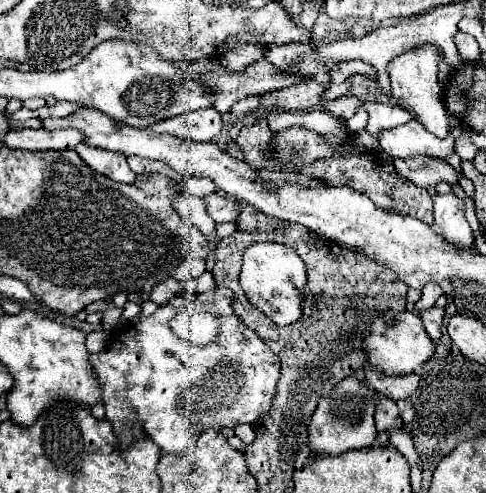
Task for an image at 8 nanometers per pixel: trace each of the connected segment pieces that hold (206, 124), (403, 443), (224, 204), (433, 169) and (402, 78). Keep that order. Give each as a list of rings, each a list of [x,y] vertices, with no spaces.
[[[214,107],[188,111],[186,115],[178,115],[178,117],[154,123],[148,129],[154,133],[170,133],[190,141],[212,141],[222,131],[222,115]]]
[[[388,431],[388,433],[390,433],[390,445],[396,447],[406,457],[406,461],[410,465],[420,465],[420,459],[418,459],[418,455],[414,451],[410,435],[404,433],[404,431]]]
[[[218,193],[210,195],[204,199],[206,205],[208,205],[208,215],[216,221],[216,223],[236,223],[238,219],[238,203],[230,197],[220,197]]]
[[[428,157],[394,159],[394,167],[402,177],[424,189],[432,189],[442,181],[448,185],[460,183],[460,173],[452,169],[450,163],[440,159],[428,159]]]
[[[422,45],[418,49],[412,49],[410,53],[404,53],[390,61],[388,75],[392,85],[392,99],[398,107],[410,111],[416,121],[420,121],[430,133],[444,139],[448,137],[448,113],[440,99],[442,87],[438,85],[438,47],[436,45]]]

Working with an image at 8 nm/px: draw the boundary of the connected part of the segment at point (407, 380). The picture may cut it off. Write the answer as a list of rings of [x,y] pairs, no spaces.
[[[366,367],[366,385],[370,385],[372,389],[376,389],[378,393],[386,395],[392,401],[400,401],[400,399],[408,399],[416,387],[420,377],[416,373],[404,375],[404,377],[384,377],[376,371],[372,371],[370,367]]]

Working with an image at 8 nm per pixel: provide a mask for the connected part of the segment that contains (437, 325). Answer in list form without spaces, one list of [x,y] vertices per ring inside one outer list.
[[[432,307],[432,309],[422,311],[420,317],[424,321],[424,329],[426,329],[428,337],[432,337],[432,341],[438,343],[440,337],[442,337],[442,317],[444,317],[444,311],[438,309],[438,307]]]

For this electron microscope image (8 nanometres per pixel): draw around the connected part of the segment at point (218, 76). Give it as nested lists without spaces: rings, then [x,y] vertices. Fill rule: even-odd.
[[[210,59],[210,61],[180,61],[178,63],[180,67],[190,67],[190,69],[196,69],[198,73],[202,73],[202,81],[206,85],[210,85],[214,91],[216,91],[216,103],[214,107],[220,111],[220,113],[228,113],[230,107],[248,97],[248,95],[260,95],[260,93],[268,93],[268,91],[276,91],[276,89],[282,89],[282,87],[291,87],[296,85],[300,81],[300,77],[292,77],[292,75],[282,75],[270,61],[264,59],[264,61],[258,61],[254,65],[248,65],[242,73],[228,73],[218,59]]]

